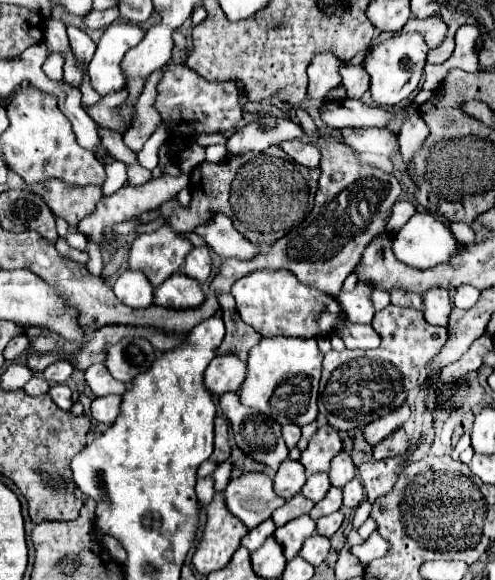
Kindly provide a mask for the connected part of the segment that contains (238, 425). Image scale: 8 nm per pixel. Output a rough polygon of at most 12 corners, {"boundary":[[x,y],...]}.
{"boundary":[[239,393],[219,407],[237,445],[277,469],[289,455],[281,425],[245,407]]}

